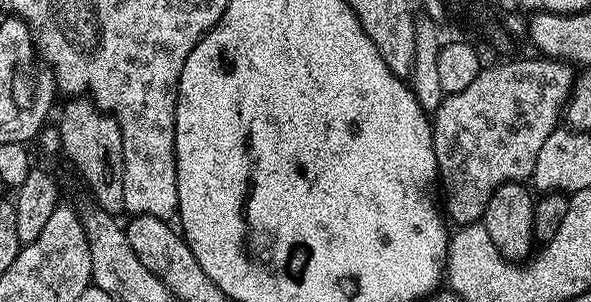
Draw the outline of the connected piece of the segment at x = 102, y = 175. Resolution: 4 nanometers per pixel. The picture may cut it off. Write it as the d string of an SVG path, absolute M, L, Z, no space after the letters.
M72 98L67 101L64 113L60 116L60 146L63 155L72 159L72 164L84 175L88 188L96 203L109 209L119 209L124 203L122 194L122 130L116 117L96 107L91 98Z

